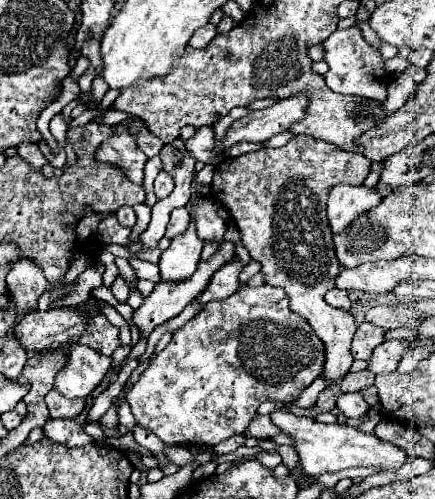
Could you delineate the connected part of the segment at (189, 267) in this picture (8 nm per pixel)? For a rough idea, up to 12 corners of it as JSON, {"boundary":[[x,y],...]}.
{"boundary":[[191,223],[161,253],[161,281],[185,281],[199,265],[203,241]]}

